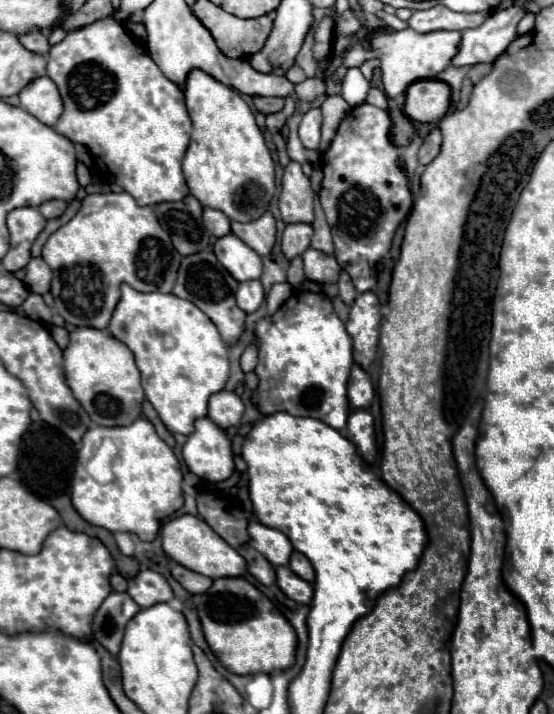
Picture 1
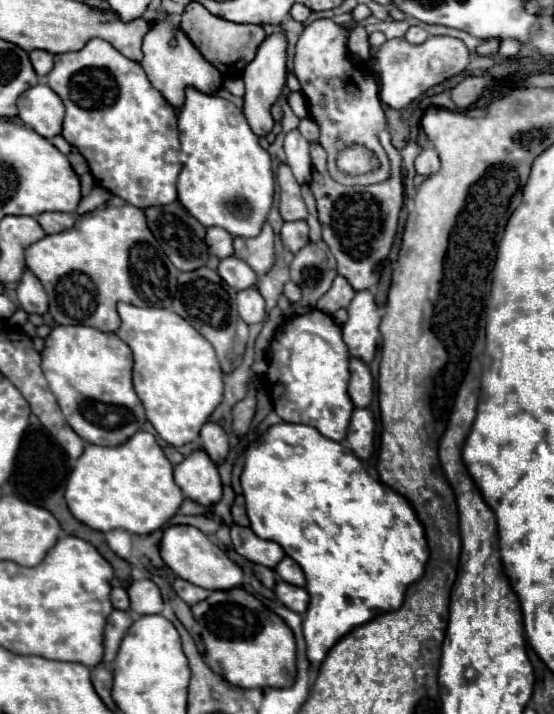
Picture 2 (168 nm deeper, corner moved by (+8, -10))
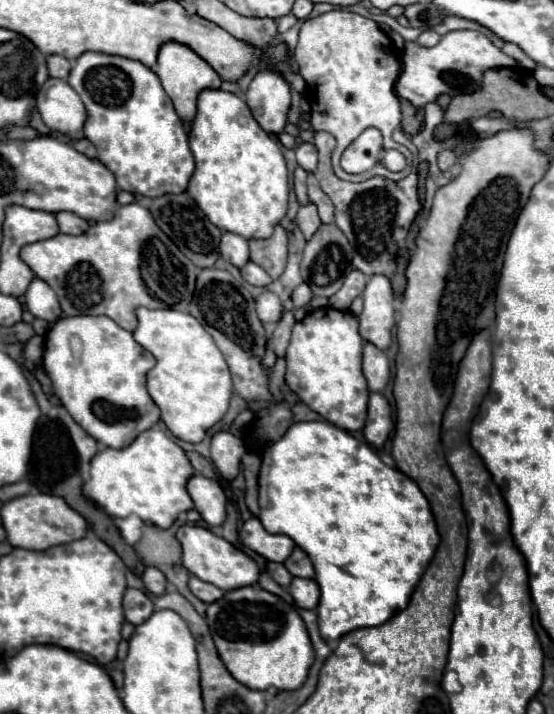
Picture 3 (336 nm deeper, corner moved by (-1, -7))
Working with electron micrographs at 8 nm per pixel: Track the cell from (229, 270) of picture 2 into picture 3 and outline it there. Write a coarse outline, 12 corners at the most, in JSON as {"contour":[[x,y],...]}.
{"contour":[[253,261],[241,275],[247,283],[267,287],[273,279]]}

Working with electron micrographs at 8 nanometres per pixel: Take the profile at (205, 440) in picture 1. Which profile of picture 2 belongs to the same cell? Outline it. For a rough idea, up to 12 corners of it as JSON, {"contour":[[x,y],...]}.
{"contour":[[202,448],[174,466],[184,496],[212,506],[222,498],[218,468]]}

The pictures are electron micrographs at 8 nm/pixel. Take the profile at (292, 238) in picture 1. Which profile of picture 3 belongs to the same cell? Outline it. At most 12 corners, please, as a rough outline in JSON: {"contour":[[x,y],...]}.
{"contour":[[313,203],[301,205],[297,225],[305,239],[319,229],[321,219]]}

